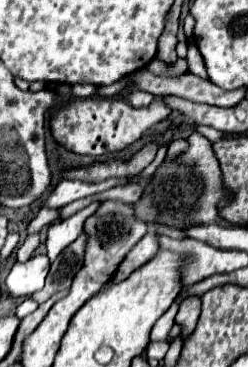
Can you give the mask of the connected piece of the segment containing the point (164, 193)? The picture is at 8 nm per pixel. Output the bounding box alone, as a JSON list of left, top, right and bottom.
[134,131,232,229]

